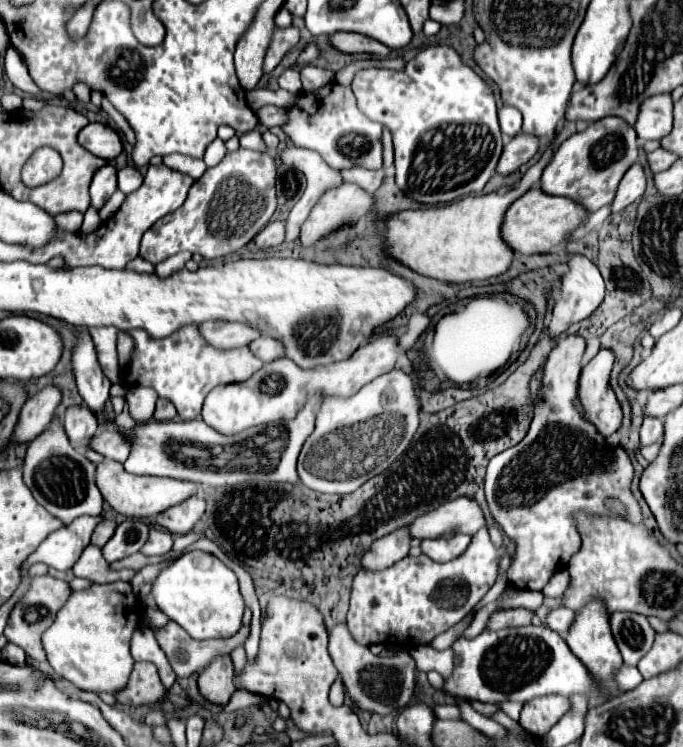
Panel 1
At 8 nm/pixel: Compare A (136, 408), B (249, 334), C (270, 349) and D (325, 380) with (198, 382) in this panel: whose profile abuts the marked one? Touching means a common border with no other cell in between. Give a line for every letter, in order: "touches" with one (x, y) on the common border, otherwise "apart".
A: touches (145, 387)
B: touches (216, 345)
C: touches (255, 354)
D: touches (228, 384)

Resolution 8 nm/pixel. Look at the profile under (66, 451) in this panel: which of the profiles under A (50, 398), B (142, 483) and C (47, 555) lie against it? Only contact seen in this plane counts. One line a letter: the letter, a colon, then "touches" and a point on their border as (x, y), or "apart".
A: touches (44, 429)
B: touches (98, 487)
C: touches (83, 515)

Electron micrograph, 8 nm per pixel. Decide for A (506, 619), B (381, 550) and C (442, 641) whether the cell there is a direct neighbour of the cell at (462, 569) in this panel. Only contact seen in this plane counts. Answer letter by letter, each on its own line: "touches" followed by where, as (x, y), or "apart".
A: apart
B: touches (384, 567)
C: touches (449, 628)

